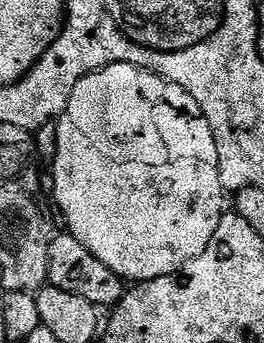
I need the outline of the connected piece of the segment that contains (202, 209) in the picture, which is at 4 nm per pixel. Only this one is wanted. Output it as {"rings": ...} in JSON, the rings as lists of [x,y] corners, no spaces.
{"rings":[[[127,63],[109,65],[106,69],[100,69],[98,73],[82,77],[79,84],[71,91],[69,105],[56,122],[56,127],[57,150],[51,159],[54,197],[52,200],[55,202],[56,212],[59,217],[61,212],[67,232],[75,239],[79,239],[79,243],[83,243],[83,247],[87,247],[87,251],[91,251],[91,255],[95,255],[95,259],[103,263],[103,267],[111,267],[111,271],[115,271],[115,275],[119,275],[126,282],[140,283],[160,277],[170,277],[172,273],[180,273],[187,263],[191,263],[196,257],[203,255],[203,251],[207,251],[207,243],[211,243],[211,235],[215,235],[215,227],[219,227],[222,216],[226,212],[227,193],[221,188],[219,151],[215,147],[211,127],[199,103],[195,103],[195,99],[191,99],[191,95],[187,95],[183,87],[134,65]]]}

